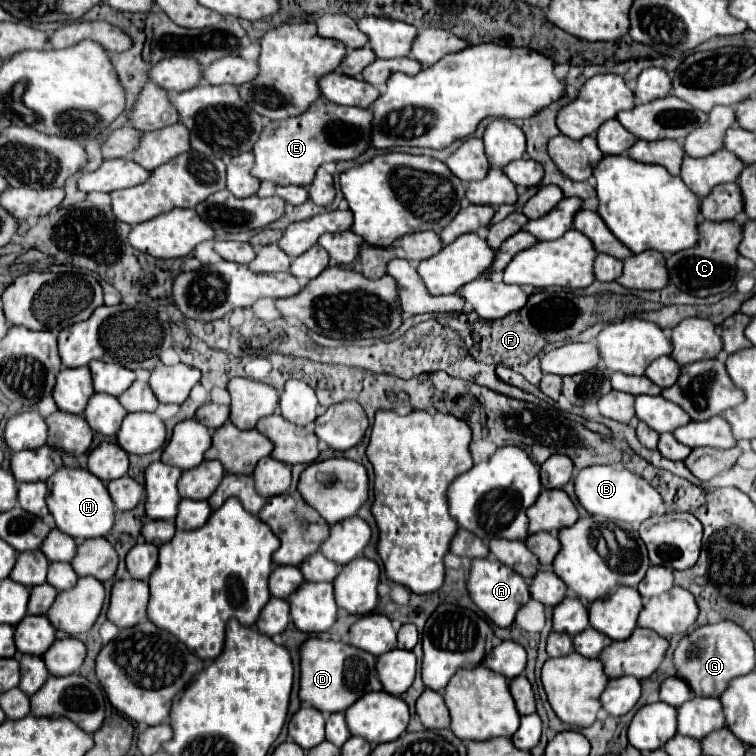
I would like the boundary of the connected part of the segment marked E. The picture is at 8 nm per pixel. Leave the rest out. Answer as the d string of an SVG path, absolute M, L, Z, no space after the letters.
M317 98L303 114L269 122L253 146L255 164L251 174L257 180L269 180L279 186L309 186L317 168L323 162L353 160L369 148L371 112L363 108L349 108Z

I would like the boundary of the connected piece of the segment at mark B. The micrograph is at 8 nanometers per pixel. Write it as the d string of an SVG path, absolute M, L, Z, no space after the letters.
M589 466L575 478L575 494L579 504L591 516L605 516L611 520L623 520L627 524L641 524L643 520L663 514L663 496L643 476L637 476L621 466Z

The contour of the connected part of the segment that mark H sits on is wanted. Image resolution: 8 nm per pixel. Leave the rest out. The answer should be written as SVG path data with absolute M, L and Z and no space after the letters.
M63 466L47 480L47 486L49 486L47 506L61 532L73 536L79 544L87 538L99 538L111 532L115 524L115 504L107 492L107 486L89 470Z

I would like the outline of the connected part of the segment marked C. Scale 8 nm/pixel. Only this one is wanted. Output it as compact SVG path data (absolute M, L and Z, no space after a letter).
M701 220L699 230L699 242L693 248L675 252L667 256L667 270L669 270L669 282L675 284L679 290L693 294L693 296L711 296L725 292L733 286L737 266L735 260L739 256L737 246L741 242L741 224L737 222L709 222Z

